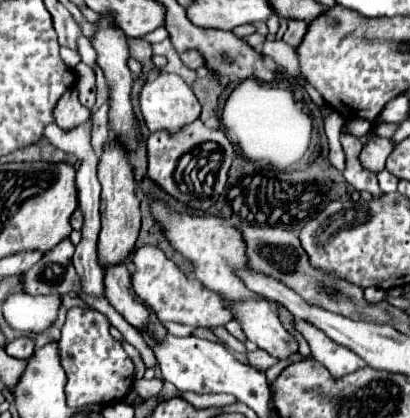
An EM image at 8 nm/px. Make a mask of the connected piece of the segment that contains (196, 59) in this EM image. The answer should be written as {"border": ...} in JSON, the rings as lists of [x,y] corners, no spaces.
{"border":[[[188,49],[188,51],[182,53],[182,61],[184,61],[188,67],[198,69],[198,67],[204,63],[204,57],[202,57],[202,53],[196,51],[196,49]]]}

